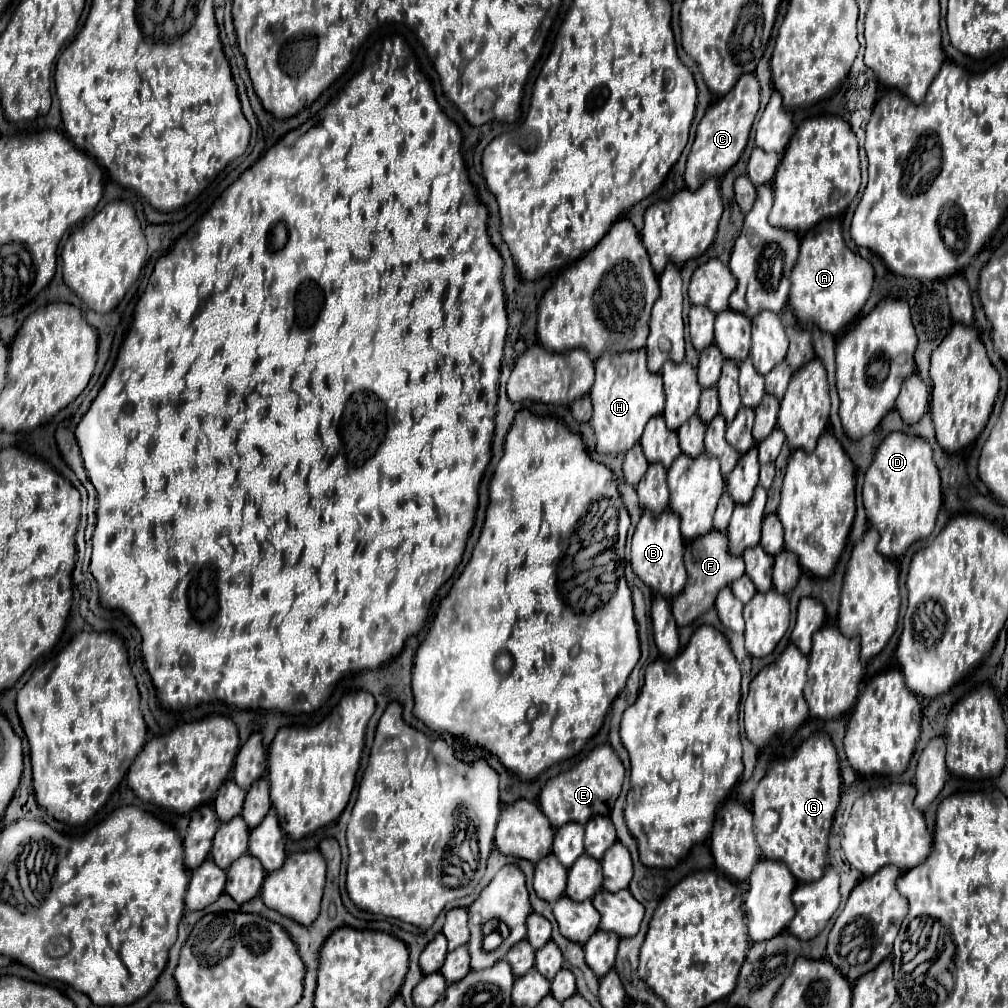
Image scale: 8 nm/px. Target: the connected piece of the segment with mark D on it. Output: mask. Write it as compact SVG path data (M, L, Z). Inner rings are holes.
M890 433L878 447L874 461L866 471L862 497L870 527L874 527L882 537L878 551L886 559L898 561L914 541L932 533L942 505L940 473L934 467L930 445L918 437Z

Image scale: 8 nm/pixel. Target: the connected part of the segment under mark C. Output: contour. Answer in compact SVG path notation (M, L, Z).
M742 75L742 79L738 79L738 83L734 85L734 89L724 95L722 99L718 99L714 105L710 105L710 109L706 111L706 115L702 117L698 129L696 129L696 139L692 143L690 155L688 155L688 163L686 163L686 187L690 191L696 191L706 179L720 179L724 177L724 173L736 165L736 161L740 159L748 137L750 137L750 129L754 123L754 117L758 113L760 107L760 87L758 87L758 79L754 75Z

